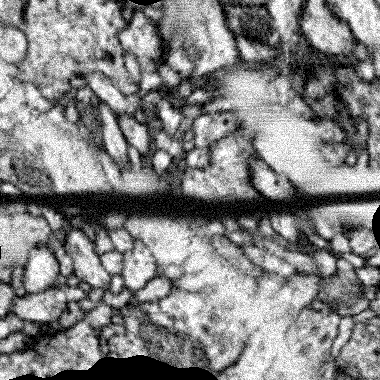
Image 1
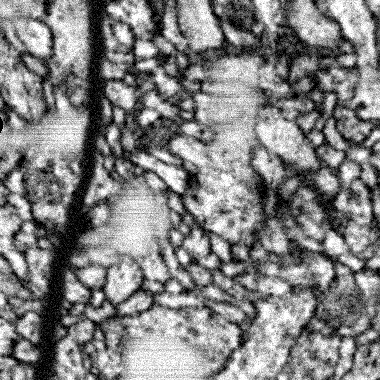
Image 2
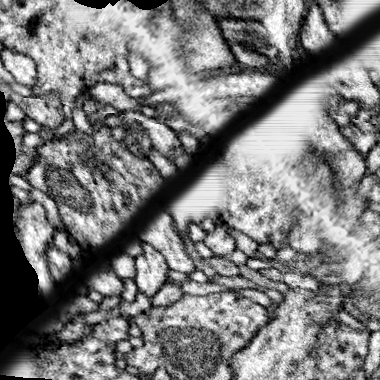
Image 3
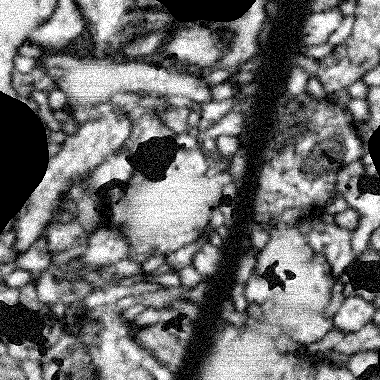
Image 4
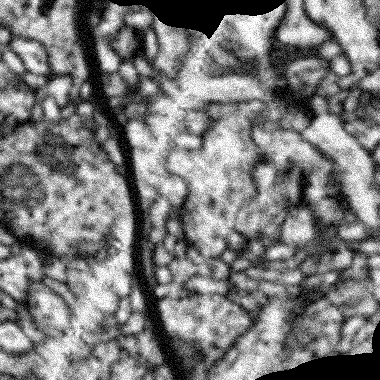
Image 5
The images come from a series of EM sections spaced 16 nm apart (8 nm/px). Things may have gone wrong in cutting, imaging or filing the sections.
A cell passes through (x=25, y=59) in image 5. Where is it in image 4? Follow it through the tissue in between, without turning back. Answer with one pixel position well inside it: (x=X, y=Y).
(x=316, y=26)

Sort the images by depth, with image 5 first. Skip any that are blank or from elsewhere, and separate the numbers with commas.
5, 4, 3, 2, 1

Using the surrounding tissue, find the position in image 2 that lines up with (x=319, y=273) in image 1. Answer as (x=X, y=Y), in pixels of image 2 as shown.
(x=316, y=284)

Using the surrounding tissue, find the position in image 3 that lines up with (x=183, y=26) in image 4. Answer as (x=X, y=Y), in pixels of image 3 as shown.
(x=216, y=33)

